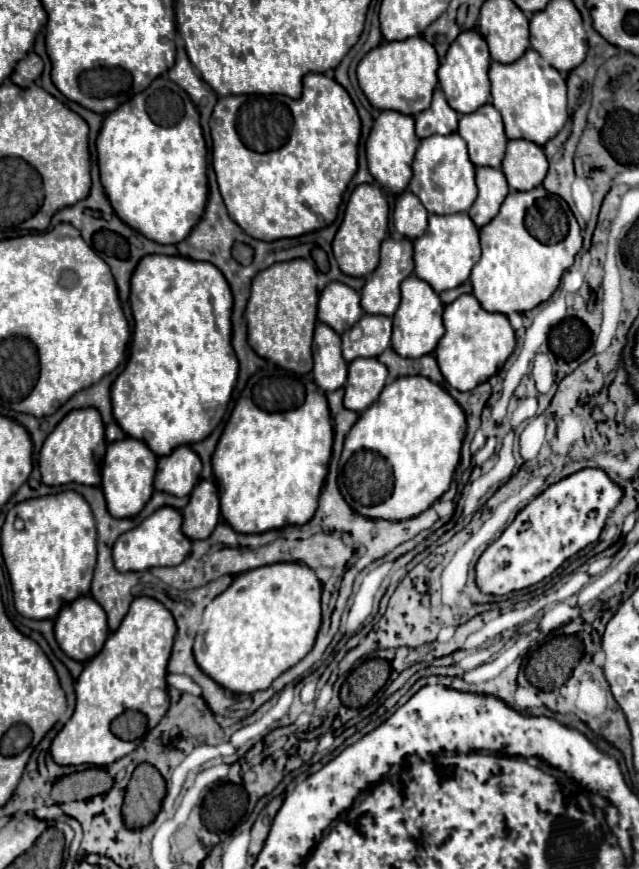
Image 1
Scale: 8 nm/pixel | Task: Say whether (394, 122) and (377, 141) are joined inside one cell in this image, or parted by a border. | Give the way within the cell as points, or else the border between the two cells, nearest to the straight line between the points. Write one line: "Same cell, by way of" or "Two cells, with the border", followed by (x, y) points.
Same cell, by way of (380, 127)

